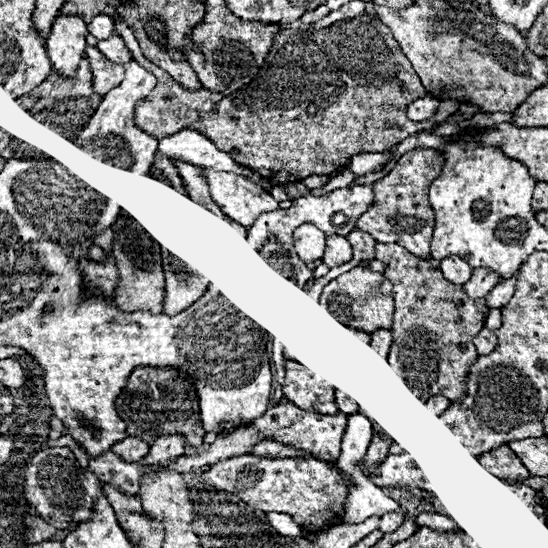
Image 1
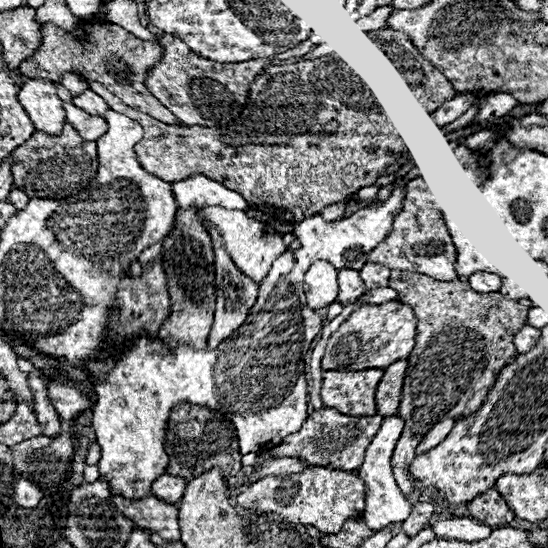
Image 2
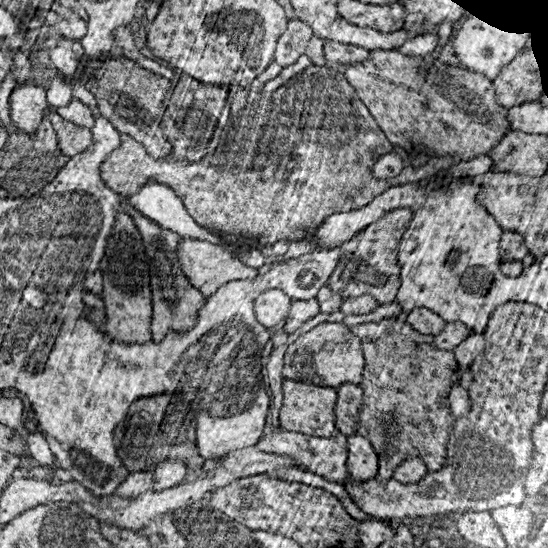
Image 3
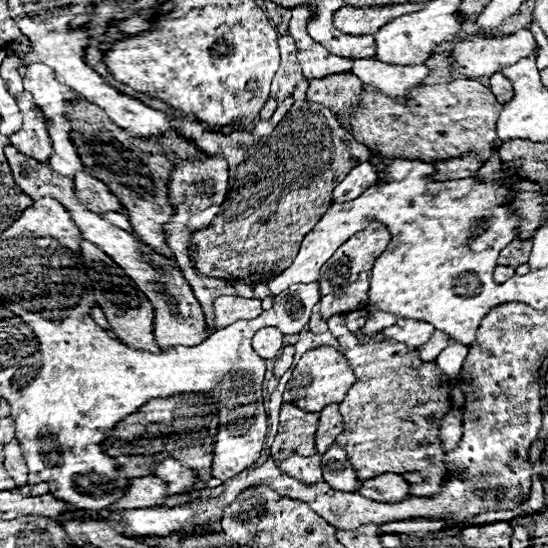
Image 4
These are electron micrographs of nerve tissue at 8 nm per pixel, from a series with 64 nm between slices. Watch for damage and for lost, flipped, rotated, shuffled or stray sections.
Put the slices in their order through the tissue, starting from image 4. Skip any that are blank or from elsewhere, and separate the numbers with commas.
4, 3, 1, 2

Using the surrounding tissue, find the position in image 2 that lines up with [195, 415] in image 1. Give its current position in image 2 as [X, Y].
[234, 441]

